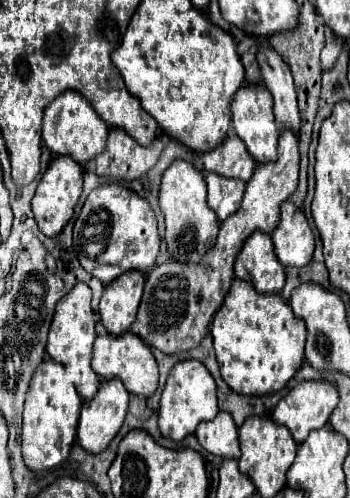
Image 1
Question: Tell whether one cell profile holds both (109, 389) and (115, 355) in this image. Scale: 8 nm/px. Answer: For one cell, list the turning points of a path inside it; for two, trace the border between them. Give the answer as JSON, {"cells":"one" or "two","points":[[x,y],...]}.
{"cells":"two","points":[[101,379],[120,379],[121,383],[124,384],[126,390],[128,390],[128,392],[131,395]]}

